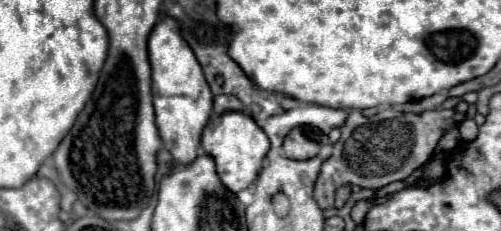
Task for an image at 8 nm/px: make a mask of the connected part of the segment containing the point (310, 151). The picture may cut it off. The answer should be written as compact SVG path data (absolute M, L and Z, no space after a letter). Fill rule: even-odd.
M294 127L286 135L282 149L288 159L312 159L322 149L322 139L324 135L316 127Z

